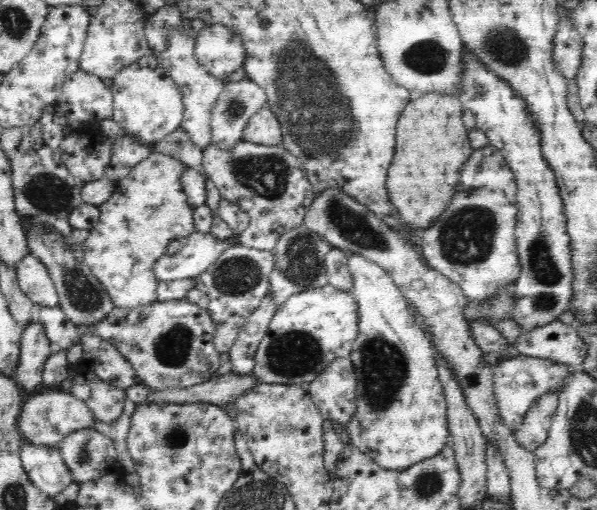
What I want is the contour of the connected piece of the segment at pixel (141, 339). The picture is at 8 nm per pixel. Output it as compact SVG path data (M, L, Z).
M188 300L152 302L134 310L114 308L94 326L78 326L79 334L98 335L111 342L134 367L137 380L151 390L185 389L209 381L225 357L214 348L211 314Z

